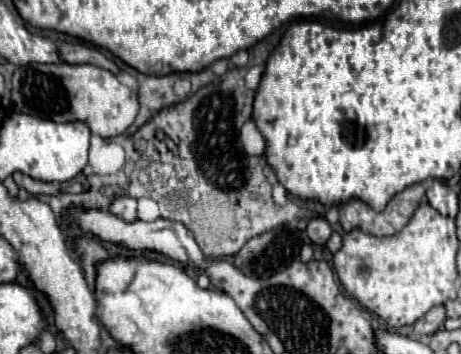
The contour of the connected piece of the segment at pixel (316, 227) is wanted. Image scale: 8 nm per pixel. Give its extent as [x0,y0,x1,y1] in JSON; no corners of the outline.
[306,218,332,246]

